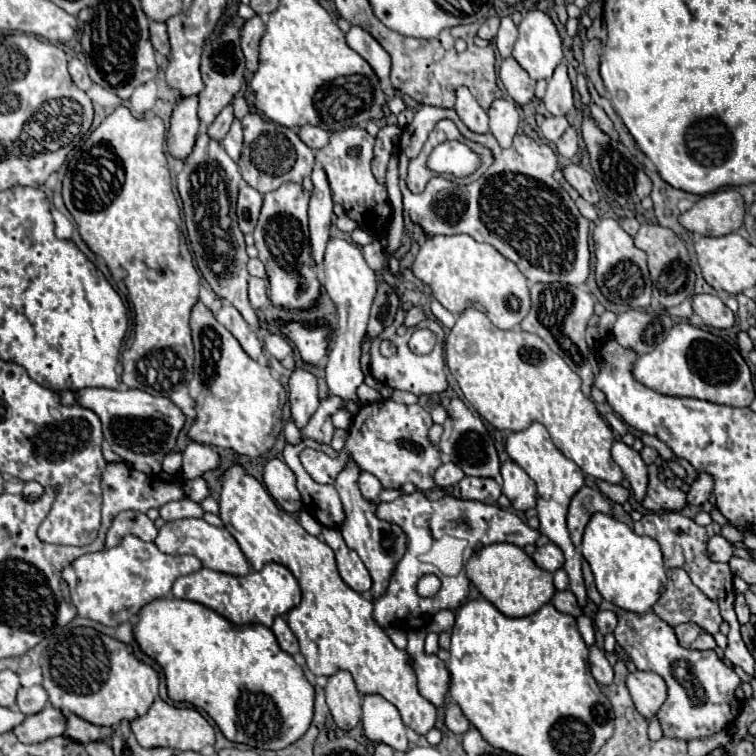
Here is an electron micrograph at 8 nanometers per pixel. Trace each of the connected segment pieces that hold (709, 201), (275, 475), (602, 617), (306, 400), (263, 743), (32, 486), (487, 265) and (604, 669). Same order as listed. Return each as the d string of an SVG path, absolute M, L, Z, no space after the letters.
M734 189L708 193L680 215L680 223L692 233L708 237L734 233L744 223L744 197Z
M272 459L264 467L264 485L274 501L288 513L298 513L302 509L300 491L296 487L294 471L280 459Z
M598 611L596 615L596 625L600 629L602 635L608 635L616 629L616 623L618 623L618 617L614 611Z
M294 369L290 375L288 399L290 399L292 417L298 425L298 429L302 429L308 423L310 415L318 407L318 381L316 381L316 377L306 369Z
M156 599L148 603L134 625L134 637L146 655L162 665L172 701L186 701L204 709L226 739L258 749L284 749L298 741L314 717L314 687L302 667L280 649L266 625L236 627L212 609L188 599Z
M28 481L28 483L24 485L24 491L22 491L22 495L24 495L28 501L36 501L38 497L42 497L42 493L44 493L44 487L42 487L40 483L36 483L36 481Z
M470 235L428 237L416 255L412 271L454 315L460 315L468 307L476 307L486 313L498 329L512 329L520 325L530 311L528 279L492 245L478 243Z
M596 645L590 647L590 671L592 671L594 679L596 679L600 685L610 685L610 681L612 681L612 677L614 677L612 665L608 663L604 651L600 651Z

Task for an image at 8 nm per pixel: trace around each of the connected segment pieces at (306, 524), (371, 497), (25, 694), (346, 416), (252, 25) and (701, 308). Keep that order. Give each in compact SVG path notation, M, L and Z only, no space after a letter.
M302 511L300 515L298 515L298 521L300 521L300 525L310 533L310 535L320 535L320 531L322 531L322 525L310 515L310 513L306 513L306 511Z
M360 473L360 479L358 479L358 485L360 485L360 491L362 495L368 499L368 501L376 501L380 491L382 491L382 483L372 475L372 473Z
M32 685L32 687L20 687L16 705L24 715L34 715L44 709L44 703L48 701L48 695L42 685Z
M340 409L334 417L332 417L332 423L334 423L334 427L337 429L348 430L350 427L350 423L353 420L353 414L348 413L348 411L344 411L344 409Z
M258 15L248 19L242 29L242 51L246 57L246 67L252 73L258 69L258 47L260 47L260 39L262 39L264 31L266 31L266 27Z
M694 295L692 307L706 327L730 329L736 323L736 315L722 303L718 295Z

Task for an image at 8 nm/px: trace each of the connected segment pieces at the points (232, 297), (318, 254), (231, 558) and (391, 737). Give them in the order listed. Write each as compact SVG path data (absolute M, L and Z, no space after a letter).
M200 129L192 153L182 161L182 171L176 175L178 191L184 203L184 221L186 221L188 237L192 243L198 269L202 271L212 291L218 297L230 301L246 319L246 323L254 327L258 335L262 335L266 349L270 349L270 353L286 369L290 369L290 341L280 333L270 333L266 323L258 319L256 311L250 307L248 301L248 279L250 279L246 271L248 255L246 255L244 235L236 221L236 197L238 197L240 179L242 177L238 165L222 149L222 143L214 141L204 129Z
M316 163L312 171L314 191L310 197L310 241L312 241L312 257L320 265L324 259L324 249L330 241L330 223L332 223L332 193L326 181L324 169Z
M176 519L168 521L156 537L156 547L162 553L172 553L172 555L194 555L202 561L204 567L230 573L230 575L246 575L250 571L250 563L246 561L240 545L236 539L230 535L226 527L214 527L208 525L204 519Z
M364 695L362 697L362 725L364 735L374 743L386 743L396 751L408 749L406 725L398 709L388 703L382 695Z

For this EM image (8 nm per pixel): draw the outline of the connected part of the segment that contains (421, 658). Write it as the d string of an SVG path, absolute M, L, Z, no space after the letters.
M424 629L408 631L408 653L418 675L418 691L434 707L442 707L450 689L450 671L436 655L424 653Z

